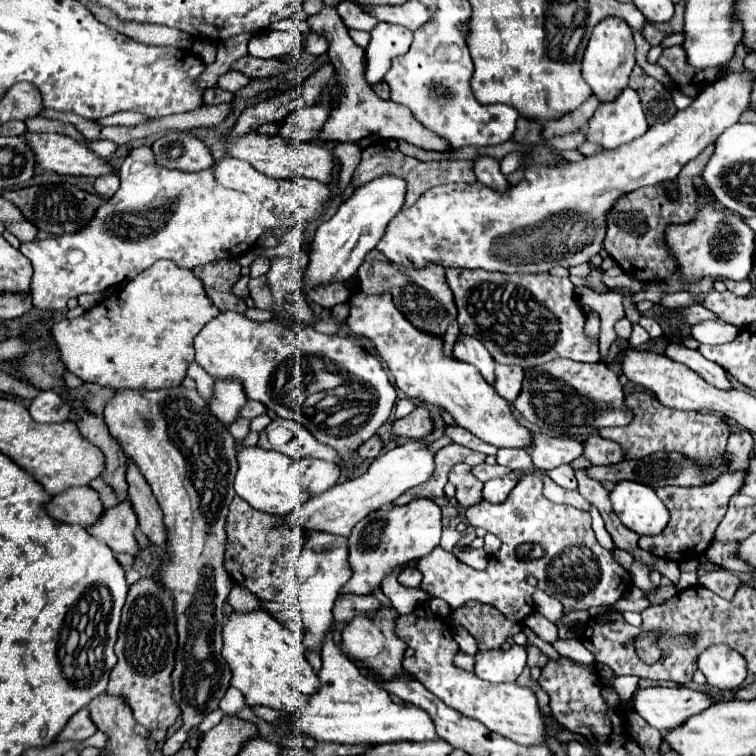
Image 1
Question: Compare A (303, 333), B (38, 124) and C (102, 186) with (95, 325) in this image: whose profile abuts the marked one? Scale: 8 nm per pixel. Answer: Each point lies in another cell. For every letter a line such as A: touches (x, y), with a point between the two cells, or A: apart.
A: touches (200, 331)
B: apart
C: apart

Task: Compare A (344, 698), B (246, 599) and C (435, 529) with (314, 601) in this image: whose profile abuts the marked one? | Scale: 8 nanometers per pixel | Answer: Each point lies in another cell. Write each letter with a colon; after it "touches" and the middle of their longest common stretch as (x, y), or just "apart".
A: touches (325, 635)
B: apart
C: touches (349, 567)

